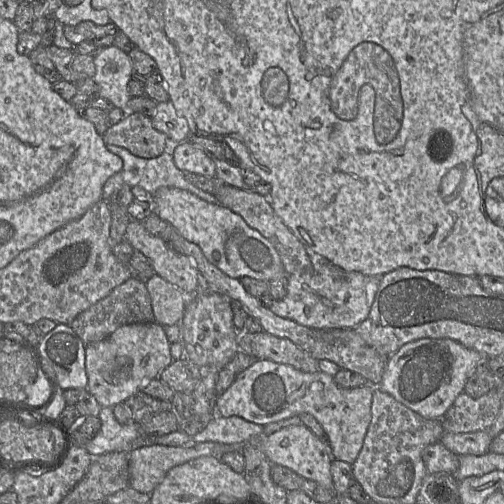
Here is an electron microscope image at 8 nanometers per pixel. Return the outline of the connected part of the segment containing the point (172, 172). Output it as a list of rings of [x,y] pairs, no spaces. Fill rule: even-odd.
[[[107,144],[107,149],[113,154],[119,156],[123,161],[123,168],[120,172],[111,176],[103,187],[102,200],[110,202],[110,198],[113,194],[117,193],[122,185],[128,185],[130,187],[139,186],[146,192],[146,197],[150,199],[152,195],[162,187],[171,187],[186,190],[196,195],[197,197],[212,203],[216,203],[217,200],[214,195],[197,188],[191,184],[186,178],[183,171],[181,171],[174,163],[173,160],[173,146],[167,146],[164,152],[156,158],[142,158],[133,155],[127,149],[120,146]]]

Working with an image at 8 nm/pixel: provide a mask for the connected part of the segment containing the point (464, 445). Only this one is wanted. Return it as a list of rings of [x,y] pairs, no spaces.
[[[484,430],[459,434],[444,432],[439,442],[458,456],[480,456],[489,452],[492,440],[493,438]]]

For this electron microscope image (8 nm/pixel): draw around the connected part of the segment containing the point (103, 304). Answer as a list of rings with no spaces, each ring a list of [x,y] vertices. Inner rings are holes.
[[[133,275],[124,283],[114,288],[105,298],[77,315],[71,322],[70,327],[86,345],[107,338],[123,325],[149,322],[154,322],[150,295],[145,283]]]

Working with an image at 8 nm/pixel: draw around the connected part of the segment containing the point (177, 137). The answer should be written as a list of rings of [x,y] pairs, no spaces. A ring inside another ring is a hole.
[[[158,102],[156,112],[151,118],[155,129],[163,132],[170,140],[170,144],[178,144],[189,139],[190,128],[184,117],[176,113],[176,109],[171,102]]]

